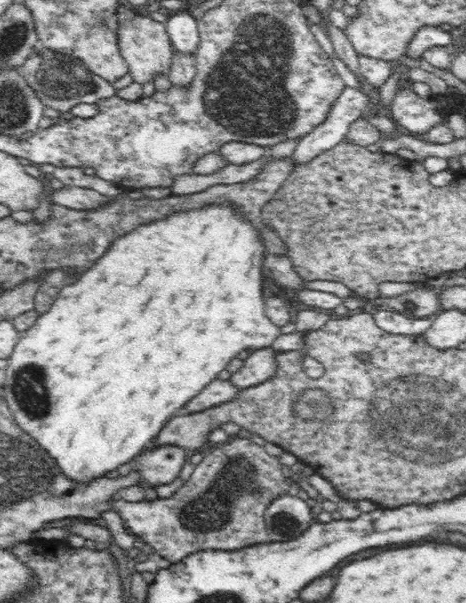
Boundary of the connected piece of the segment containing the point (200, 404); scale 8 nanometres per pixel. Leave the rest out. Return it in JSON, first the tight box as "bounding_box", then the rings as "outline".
{"bounding_box":[187,378,241,413],"outline":[[[215,378],[208,382],[208,385],[197,396],[188,401],[187,410],[194,413],[233,401],[240,390],[241,388],[235,386],[230,379]]]}

